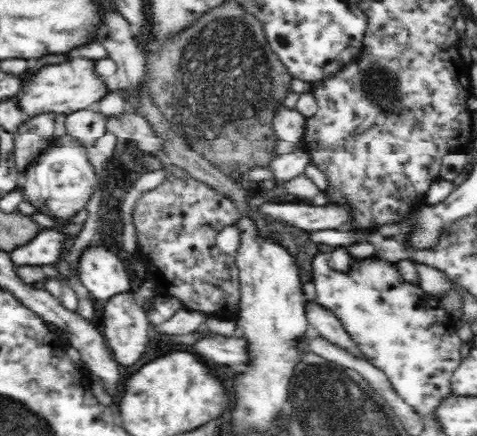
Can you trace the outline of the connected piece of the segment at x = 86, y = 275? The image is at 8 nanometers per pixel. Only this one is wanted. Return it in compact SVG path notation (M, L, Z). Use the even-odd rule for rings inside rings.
M93 247L83 255L78 265L78 277L90 293L89 297L106 303L119 293L129 293L131 279L125 264L125 261L119 261L117 254L113 255L103 247Z

